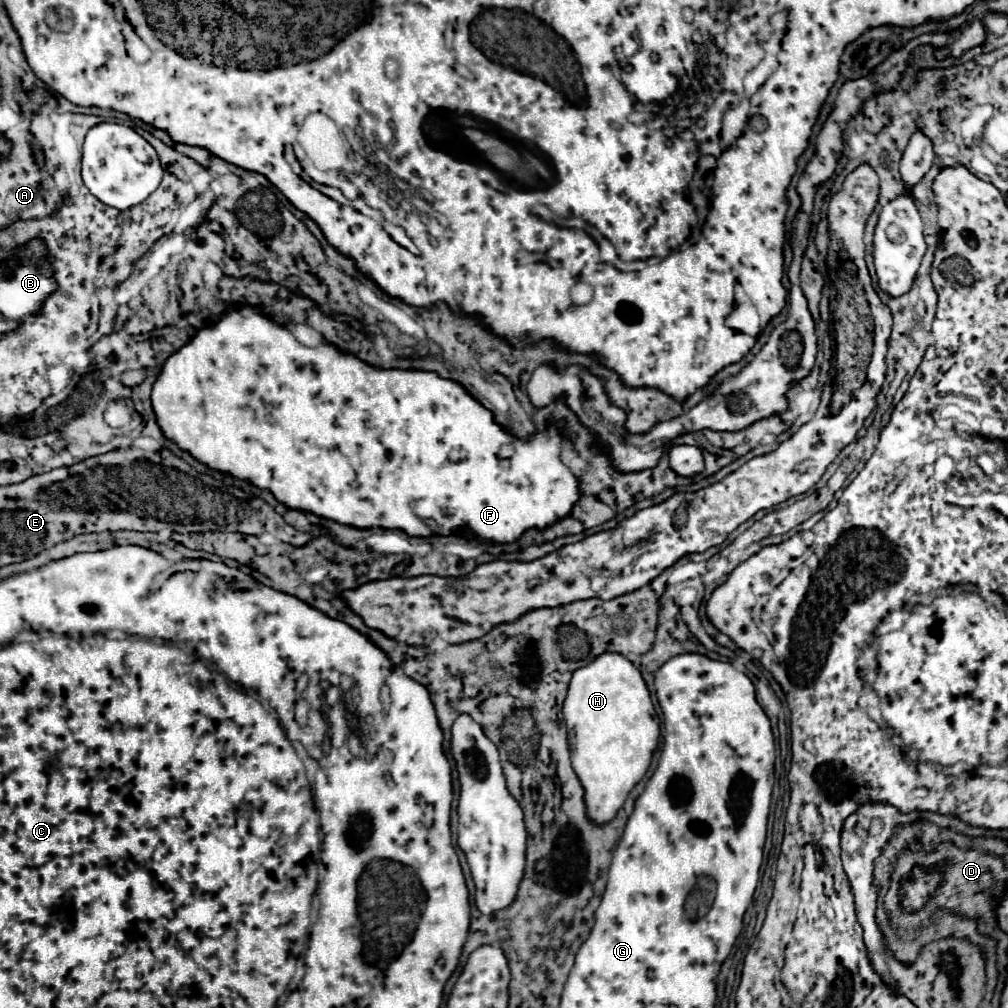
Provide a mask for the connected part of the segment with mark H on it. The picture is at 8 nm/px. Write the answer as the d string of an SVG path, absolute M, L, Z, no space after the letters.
M603 653L589 665L579 667L569 683L569 693L563 703L563 718L569 733L571 763L585 789L589 817L593 817L593 821L611 821L625 803L629 791L647 773L653 751L659 743L659 717L639 669L619 653Z

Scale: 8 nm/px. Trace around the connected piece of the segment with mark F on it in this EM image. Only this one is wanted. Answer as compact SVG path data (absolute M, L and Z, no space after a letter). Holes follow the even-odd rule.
M231 307L221 319L203 327L185 347L181 347L169 361L165 361L151 393L153 411L157 415L157 423L165 437L175 441L181 449L189 451L195 459L205 463L211 469L229 473L237 479L247 479L253 485L267 489L275 495L277 501L289 505L289 509L311 511L319 517L333 519L351 527L383 527L383 529L401 529L411 537L427 537L433 533L451 535L459 533L465 537L479 537L487 541L511 543L521 537L525 529L537 527L543 529L553 521L569 515L569 509L575 505L579 491L575 475L561 463L561 423L555 423L543 433L529 437L527 441L513 439L505 433L497 423L493 423L491 411L479 405L461 385L449 379L441 379L435 373L425 371L399 371L399 369L375 369L353 355L335 353L335 347L329 343L321 343L319 347L303 347L285 327L273 323L267 315L261 313L259 307ZM515 443L513 459L499 459L497 451L501 445ZM427 519L435 521L435 527L427 523Z

